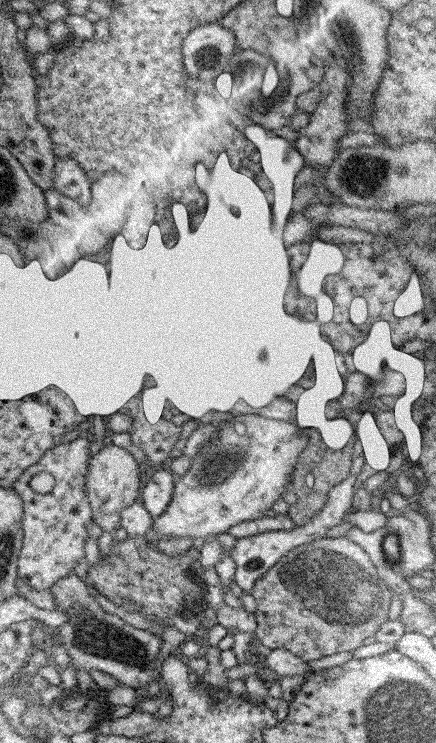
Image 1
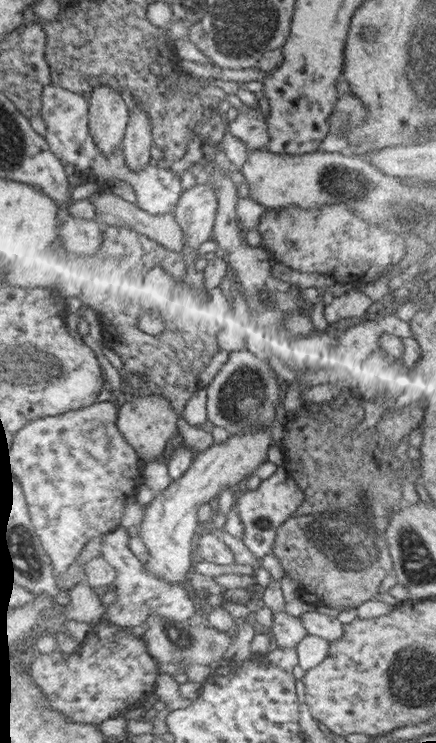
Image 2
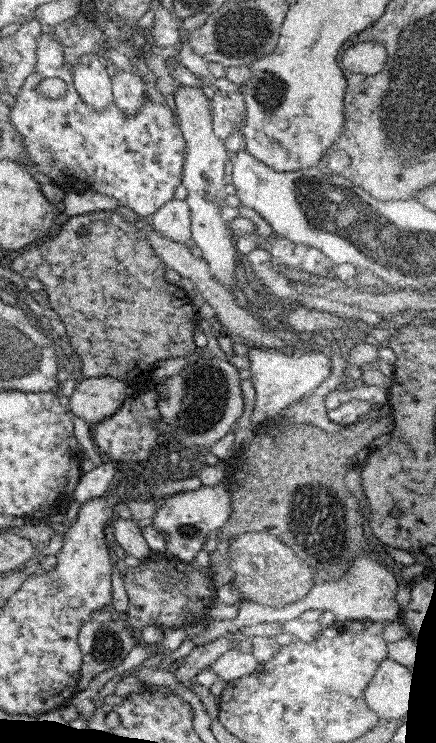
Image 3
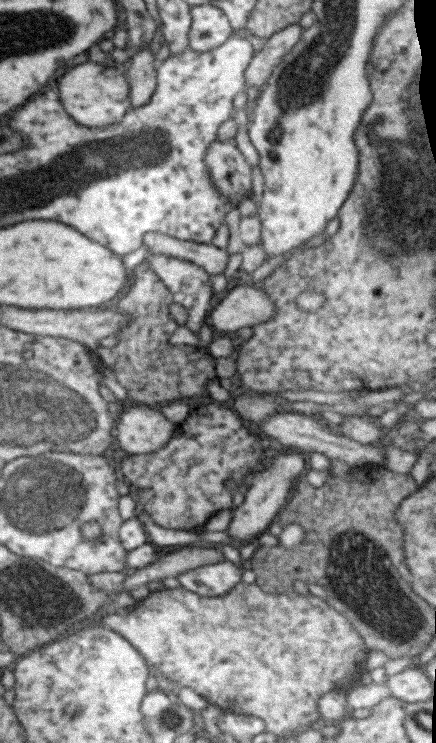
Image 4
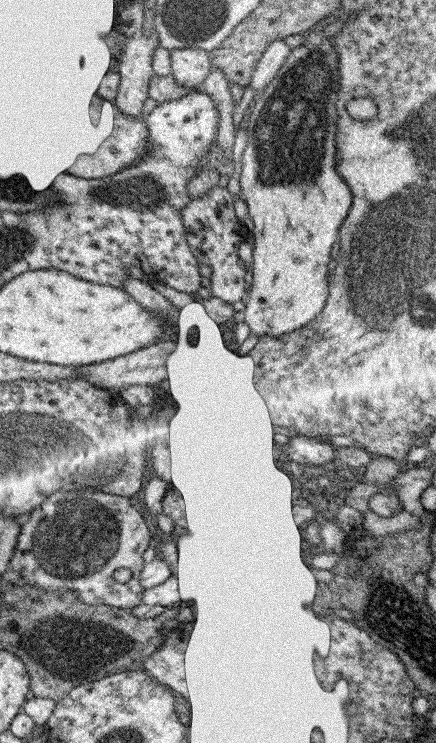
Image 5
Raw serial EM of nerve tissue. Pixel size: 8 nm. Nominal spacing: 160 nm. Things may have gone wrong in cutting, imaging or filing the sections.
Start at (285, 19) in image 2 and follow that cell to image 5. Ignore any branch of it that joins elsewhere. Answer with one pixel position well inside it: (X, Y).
(275, 54)

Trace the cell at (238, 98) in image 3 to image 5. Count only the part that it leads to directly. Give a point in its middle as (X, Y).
(212, 232)

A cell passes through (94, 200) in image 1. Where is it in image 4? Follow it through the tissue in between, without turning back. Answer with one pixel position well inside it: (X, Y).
(95, 96)

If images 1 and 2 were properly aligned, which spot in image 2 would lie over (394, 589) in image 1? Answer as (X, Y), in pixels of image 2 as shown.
(405, 544)

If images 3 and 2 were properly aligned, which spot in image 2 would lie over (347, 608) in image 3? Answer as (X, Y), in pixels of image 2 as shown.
(414, 590)

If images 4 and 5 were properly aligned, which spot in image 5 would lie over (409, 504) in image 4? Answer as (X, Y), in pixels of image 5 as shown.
(432, 531)

